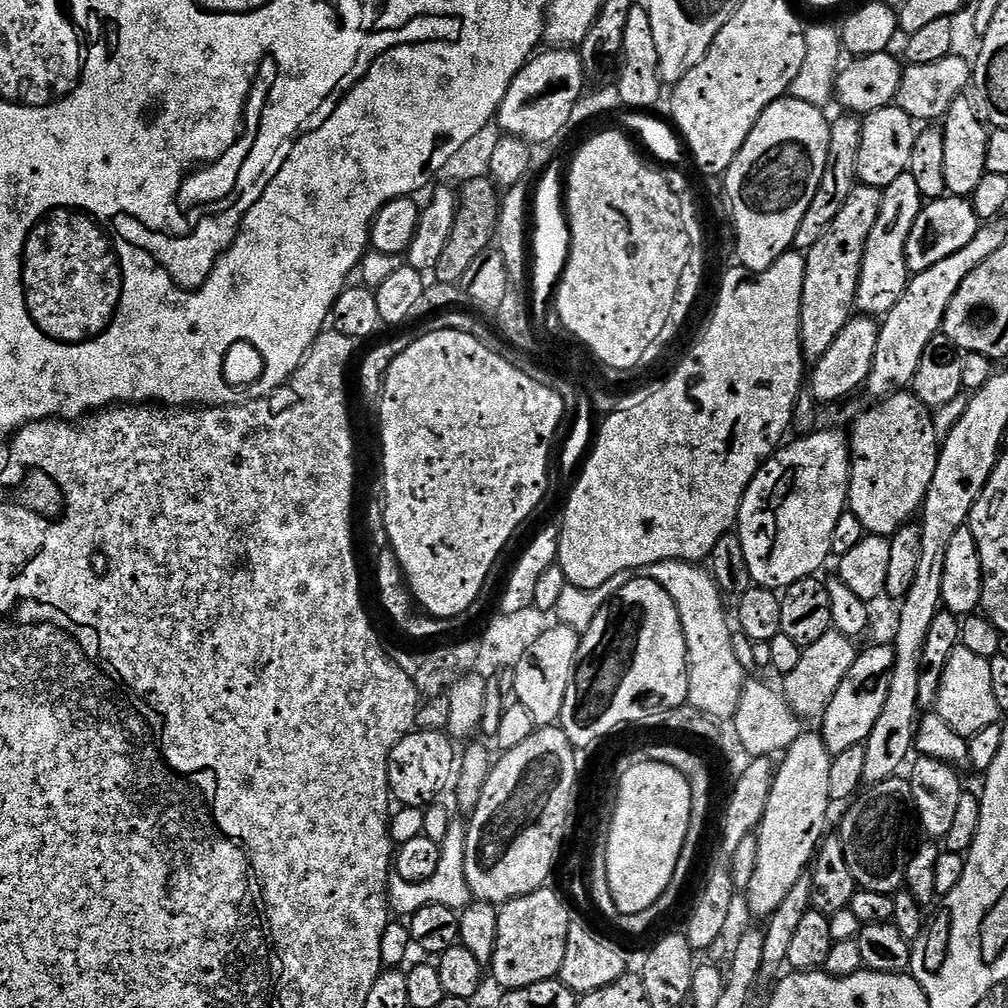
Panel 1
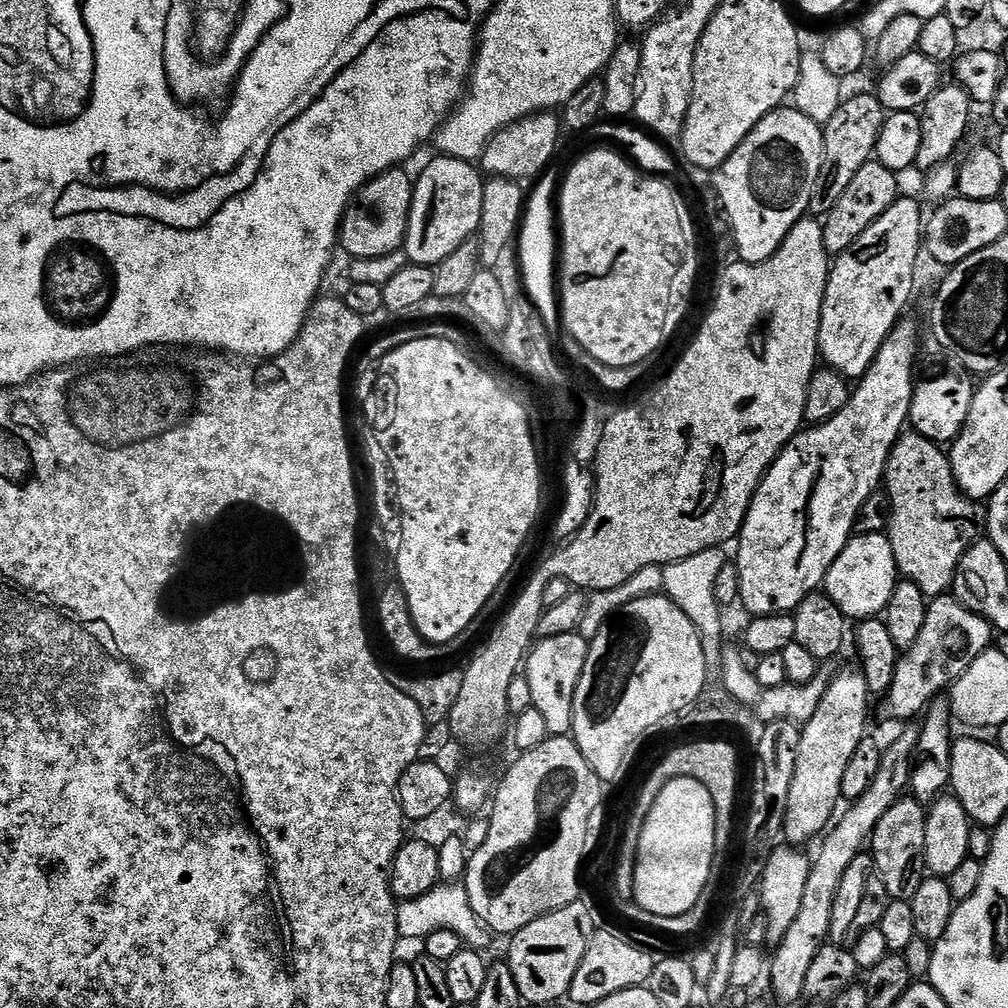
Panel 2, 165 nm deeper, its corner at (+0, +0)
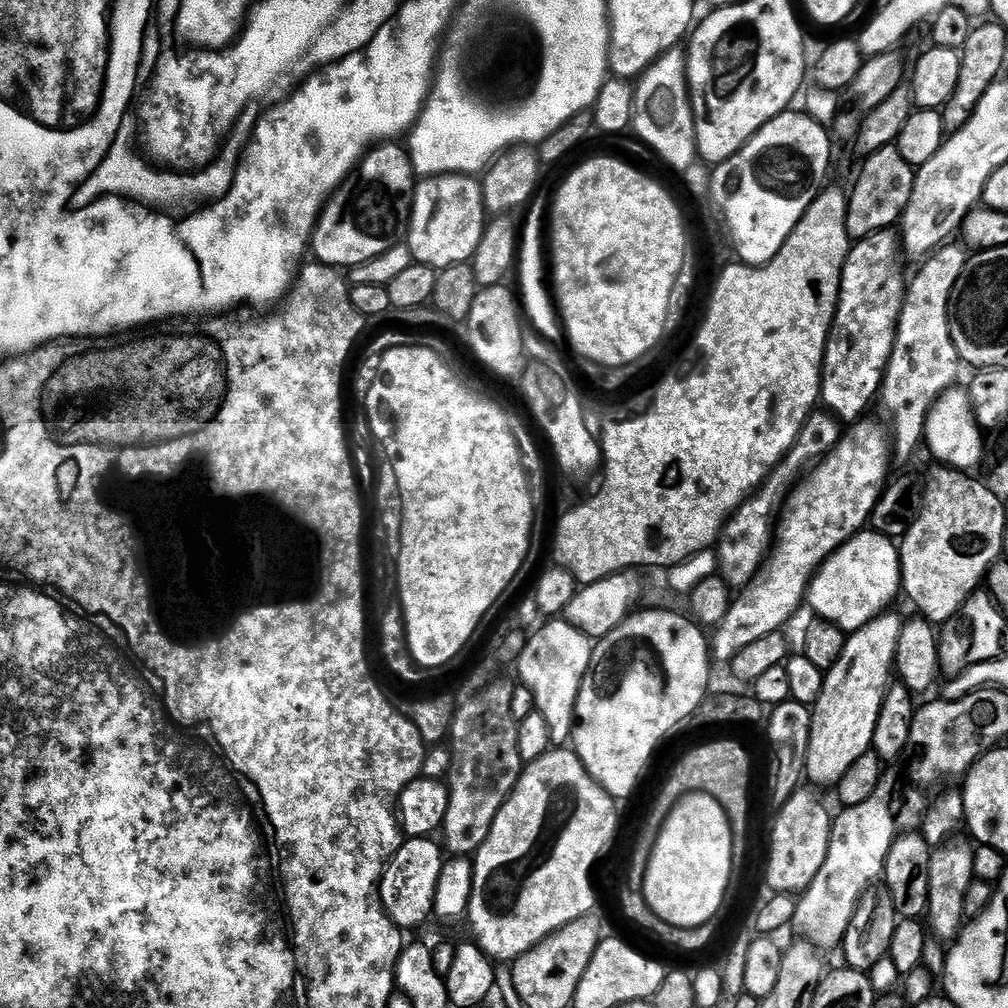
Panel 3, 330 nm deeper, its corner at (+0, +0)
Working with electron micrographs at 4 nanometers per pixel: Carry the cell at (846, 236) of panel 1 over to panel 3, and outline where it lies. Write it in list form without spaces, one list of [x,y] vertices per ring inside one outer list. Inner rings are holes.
[[[887,144],[882,146],[882,150],[867,153],[863,159],[864,165],[856,176],[856,185],[848,192],[846,230],[853,241],[864,240],[875,232],[899,225],[916,181],[916,172],[910,166],[910,162],[902,158],[895,144]]]

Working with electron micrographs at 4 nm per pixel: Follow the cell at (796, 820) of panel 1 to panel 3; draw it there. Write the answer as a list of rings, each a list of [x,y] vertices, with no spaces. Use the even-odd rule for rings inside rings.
[[[885,610],[876,615],[869,624],[862,626],[845,639],[841,656],[826,672],[821,692],[818,694],[816,703],[811,705],[810,742],[804,763],[807,779],[809,781],[812,779],[813,785],[835,786],[839,784],[845,768],[854,766],[854,762],[858,762],[858,758],[862,758],[862,754],[866,754],[871,749],[874,726],[878,726],[878,714],[882,710],[882,702],[894,680],[901,623],[901,617],[896,617],[891,610]]]

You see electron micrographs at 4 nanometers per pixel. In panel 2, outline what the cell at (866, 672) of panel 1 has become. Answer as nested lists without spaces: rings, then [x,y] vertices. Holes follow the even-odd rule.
[[[945,594],[935,597],[928,605],[926,622],[922,622],[918,638],[912,646],[903,649],[897,659],[892,685],[882,700],[885,714],[892,720],[912,722],[916,715],[919,717],[925,711],[932,699],[955,684],[970,662],[978,658],[978,654],[982,654],[993,640],[992,625],[978,614],[966,610],[955,596]]]

